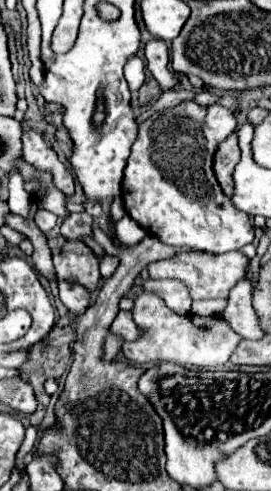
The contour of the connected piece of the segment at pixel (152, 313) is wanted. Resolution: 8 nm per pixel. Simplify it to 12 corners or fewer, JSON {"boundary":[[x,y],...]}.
{"boundary":[[154,292],[134,300],[130,364],[216,368],[242,336],[220,316],[174,314]]}

